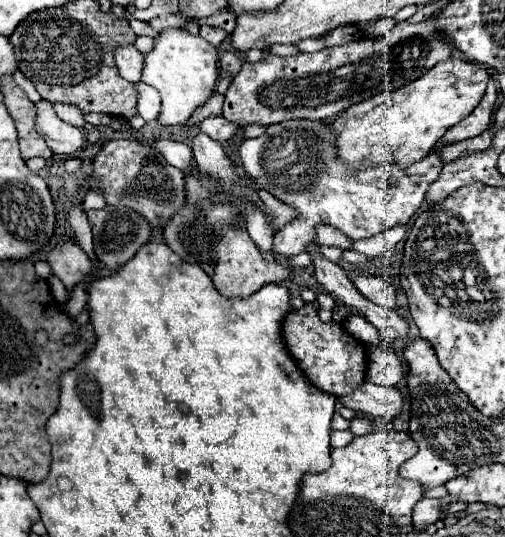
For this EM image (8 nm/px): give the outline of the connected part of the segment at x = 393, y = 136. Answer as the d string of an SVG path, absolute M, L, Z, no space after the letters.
M449 58L399 90L381 92L353 104L331 124L337 132L339 156L355 170L385 162L395 162L399 168L407 168L427 156L451 126L475 110L485 94L487 82L489 74L481 64Z

